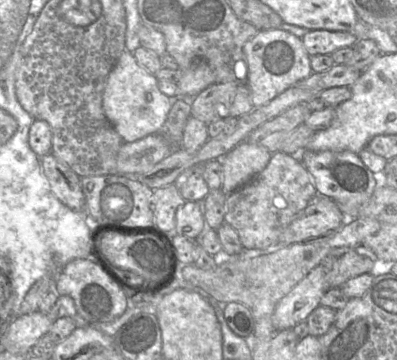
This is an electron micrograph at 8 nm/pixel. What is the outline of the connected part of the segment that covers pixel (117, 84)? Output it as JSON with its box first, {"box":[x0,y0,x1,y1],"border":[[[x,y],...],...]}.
{"box":[103,50,175,142],"border":[[[128,50],[122,53],[107,77],[103,91],[103,110],[123,142],[134,142],[156,134],[166,121],[175,98],[163,94],[158,82],[155,74],[139,65],[134,54]]]}

